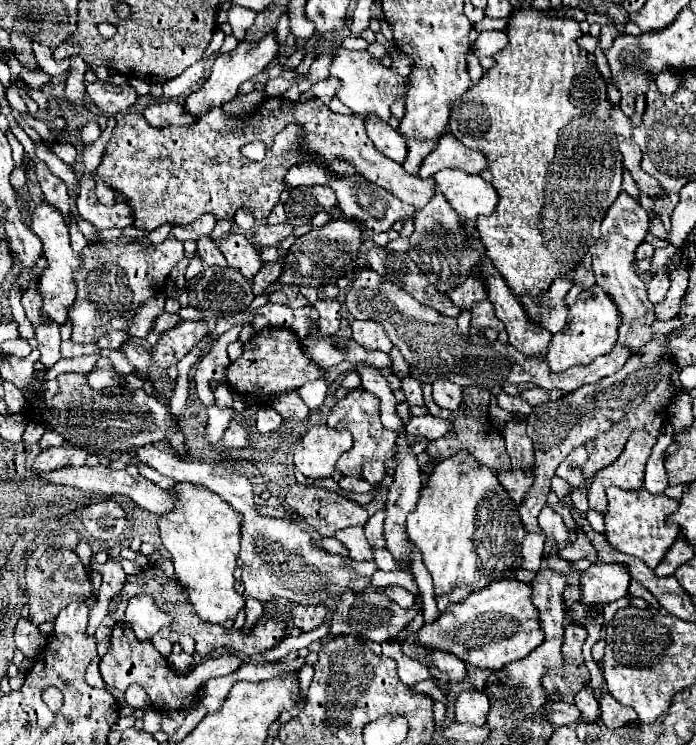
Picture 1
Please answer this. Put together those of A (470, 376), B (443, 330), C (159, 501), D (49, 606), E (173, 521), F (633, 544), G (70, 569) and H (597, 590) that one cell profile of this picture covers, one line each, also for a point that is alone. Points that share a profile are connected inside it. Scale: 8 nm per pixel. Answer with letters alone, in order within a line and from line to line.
A B
C
D G
E
F
H

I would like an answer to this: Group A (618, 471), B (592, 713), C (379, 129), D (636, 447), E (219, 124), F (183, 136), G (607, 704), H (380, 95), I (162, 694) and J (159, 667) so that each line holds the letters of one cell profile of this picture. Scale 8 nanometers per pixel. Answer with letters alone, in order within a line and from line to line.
A D
B
C
E F
G
H
I J

